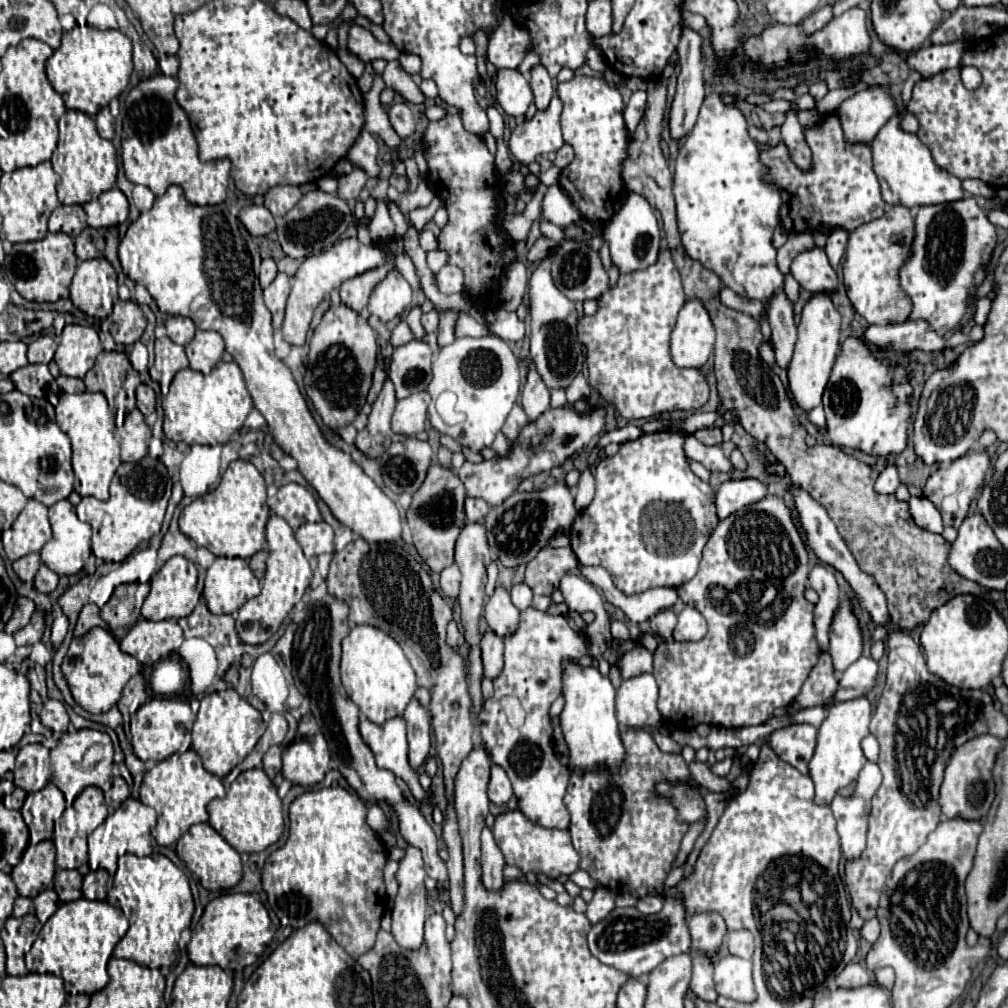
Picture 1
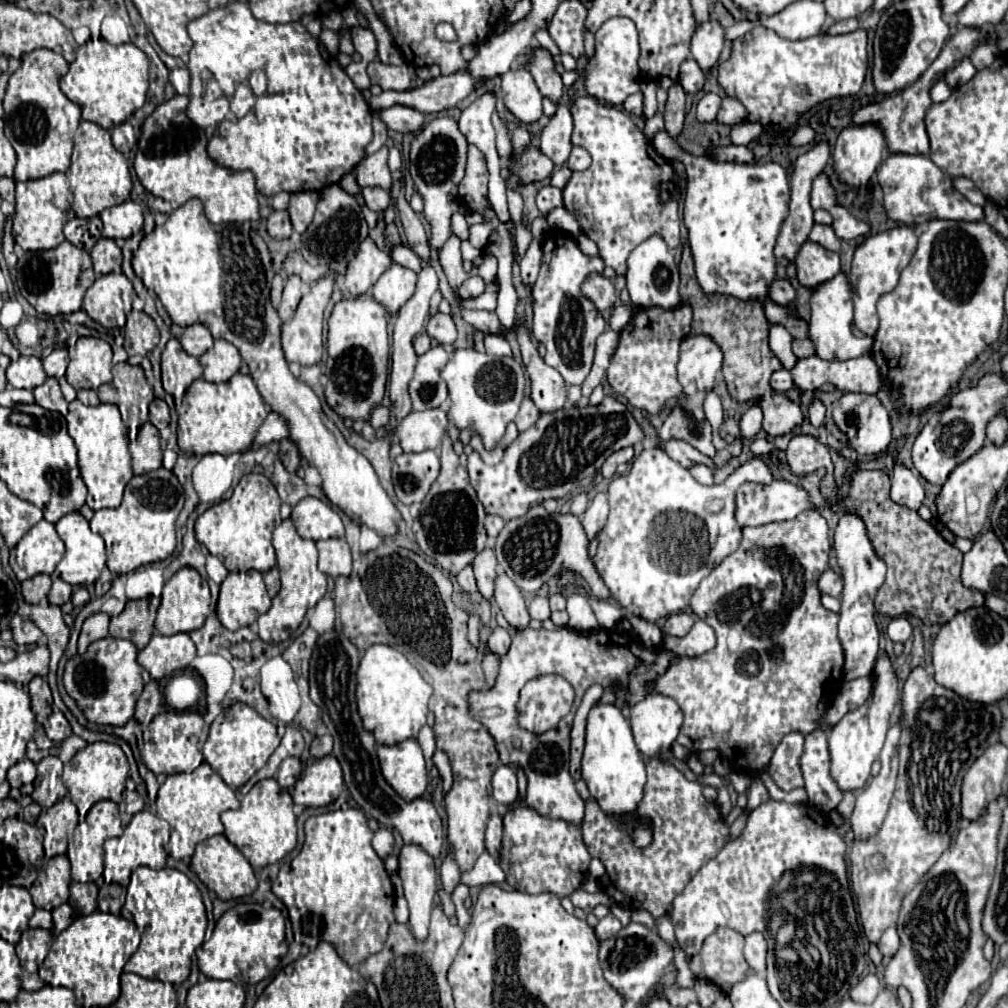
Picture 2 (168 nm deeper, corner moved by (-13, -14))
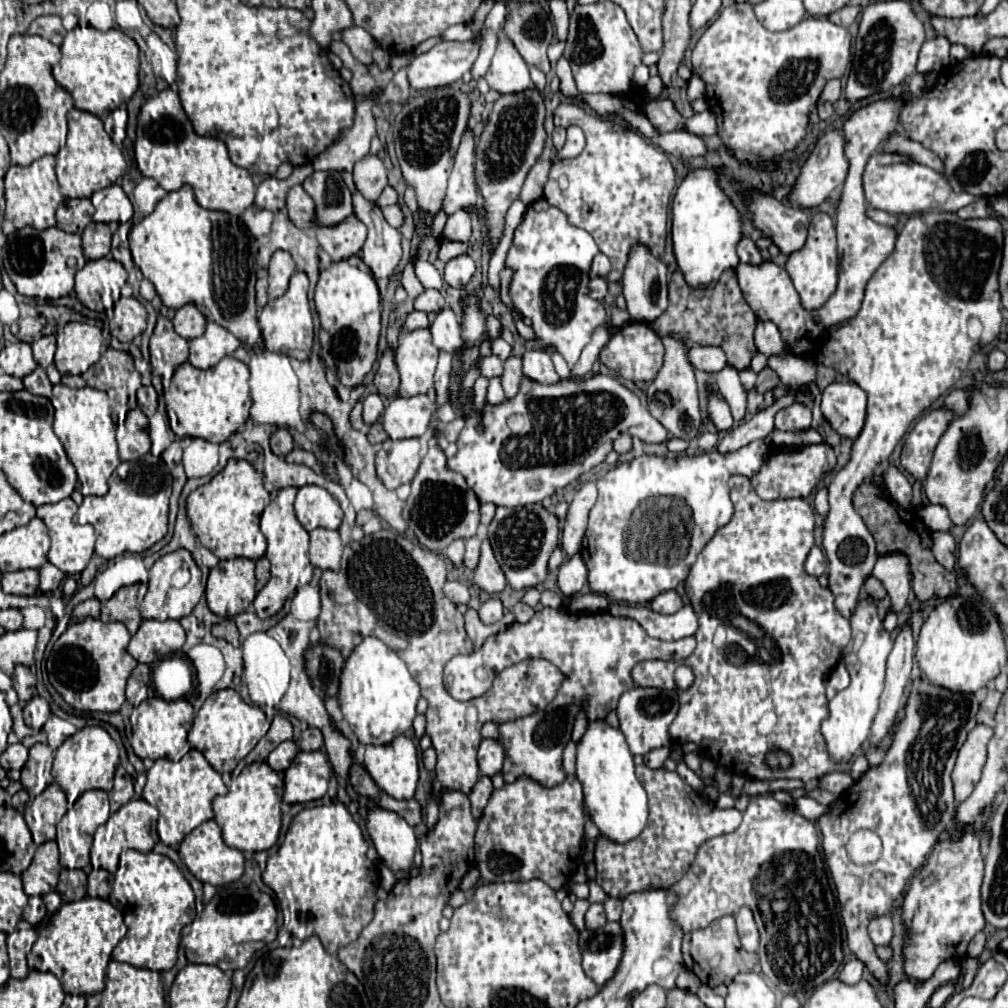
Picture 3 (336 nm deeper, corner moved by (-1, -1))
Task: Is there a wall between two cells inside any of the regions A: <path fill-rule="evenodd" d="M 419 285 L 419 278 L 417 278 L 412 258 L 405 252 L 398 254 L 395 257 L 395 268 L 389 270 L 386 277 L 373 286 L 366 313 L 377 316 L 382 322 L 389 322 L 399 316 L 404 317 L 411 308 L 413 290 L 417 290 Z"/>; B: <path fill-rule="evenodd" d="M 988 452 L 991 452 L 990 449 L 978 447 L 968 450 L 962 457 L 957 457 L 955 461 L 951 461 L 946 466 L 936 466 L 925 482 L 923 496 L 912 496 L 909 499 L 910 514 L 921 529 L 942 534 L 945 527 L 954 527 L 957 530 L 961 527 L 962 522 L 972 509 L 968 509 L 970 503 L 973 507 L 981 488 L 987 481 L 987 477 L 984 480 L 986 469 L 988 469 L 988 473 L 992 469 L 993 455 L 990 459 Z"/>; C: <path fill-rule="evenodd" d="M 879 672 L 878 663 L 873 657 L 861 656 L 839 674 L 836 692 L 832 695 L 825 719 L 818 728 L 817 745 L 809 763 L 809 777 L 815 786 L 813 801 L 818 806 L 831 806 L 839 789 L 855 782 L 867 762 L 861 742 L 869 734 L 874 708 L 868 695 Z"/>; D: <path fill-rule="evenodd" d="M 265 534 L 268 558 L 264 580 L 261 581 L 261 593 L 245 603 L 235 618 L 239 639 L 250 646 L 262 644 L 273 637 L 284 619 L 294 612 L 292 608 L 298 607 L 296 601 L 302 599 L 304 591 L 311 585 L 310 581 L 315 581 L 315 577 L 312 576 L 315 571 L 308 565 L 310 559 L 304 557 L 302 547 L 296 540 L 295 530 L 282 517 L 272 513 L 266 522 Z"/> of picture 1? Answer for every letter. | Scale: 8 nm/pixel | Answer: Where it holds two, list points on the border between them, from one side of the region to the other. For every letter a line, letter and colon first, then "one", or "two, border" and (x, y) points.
A: two, border (395, 268), (404, 278), (413, 289)
B: two, border (923, 496), (940, 513), (943, 527)
C: two, border (867, 696), (863, 695), (848, 700), (831, 702)
D: one

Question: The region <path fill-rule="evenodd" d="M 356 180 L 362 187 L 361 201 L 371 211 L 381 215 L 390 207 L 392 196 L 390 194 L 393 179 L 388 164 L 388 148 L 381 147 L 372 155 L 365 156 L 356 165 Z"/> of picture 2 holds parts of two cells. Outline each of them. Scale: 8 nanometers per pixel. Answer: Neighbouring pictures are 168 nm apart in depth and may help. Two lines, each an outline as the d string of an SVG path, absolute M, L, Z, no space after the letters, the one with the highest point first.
M381 147L372 155L365 156L356 165L356 180L359 187L379 186L387 192L391 192L393 179L388 164L388 148Z
M369 186L362 189L361 201L367 205L371 211L381 215L385 209L390 207L392 196L379 186Z

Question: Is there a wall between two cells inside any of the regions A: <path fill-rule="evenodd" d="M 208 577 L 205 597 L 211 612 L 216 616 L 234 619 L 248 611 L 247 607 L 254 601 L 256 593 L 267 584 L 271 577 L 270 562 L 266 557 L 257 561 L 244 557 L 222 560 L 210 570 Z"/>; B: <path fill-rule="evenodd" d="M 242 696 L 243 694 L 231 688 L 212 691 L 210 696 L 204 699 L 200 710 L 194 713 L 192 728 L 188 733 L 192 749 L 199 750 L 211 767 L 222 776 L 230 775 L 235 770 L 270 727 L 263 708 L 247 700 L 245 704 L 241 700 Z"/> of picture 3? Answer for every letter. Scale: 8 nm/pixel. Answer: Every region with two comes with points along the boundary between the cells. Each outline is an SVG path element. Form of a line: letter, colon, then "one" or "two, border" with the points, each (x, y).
A: two, border (256, 561), (255, 587), (258, 590)
B: one

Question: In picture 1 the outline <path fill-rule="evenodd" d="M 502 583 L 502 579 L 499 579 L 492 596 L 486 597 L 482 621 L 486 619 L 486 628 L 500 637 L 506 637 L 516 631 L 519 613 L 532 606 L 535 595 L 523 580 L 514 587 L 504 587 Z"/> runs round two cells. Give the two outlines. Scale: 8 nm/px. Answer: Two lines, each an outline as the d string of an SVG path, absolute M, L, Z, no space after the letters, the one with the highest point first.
M499 579L492 596L486 597L482 621L486 619L486 628L500 637L506 637L516 631L520 610L512 603L508 585L504 587L502 583L502 579Z
M520 580L518 585L514 587L509 587L509 592L511 595L511 600L514 606L521 611L529 609L532 606L533 597L535 596L532 589L526 585L523 580Z

